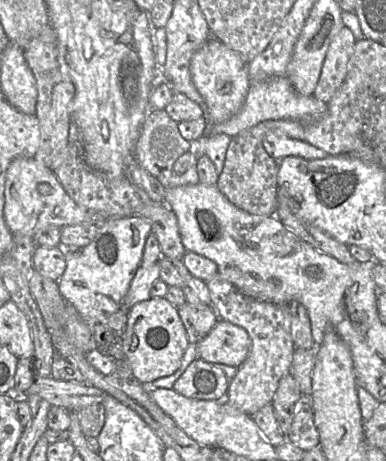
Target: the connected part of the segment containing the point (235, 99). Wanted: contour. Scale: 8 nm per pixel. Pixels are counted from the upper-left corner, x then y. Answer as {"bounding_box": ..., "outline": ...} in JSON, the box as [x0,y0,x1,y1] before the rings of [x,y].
{"bounding_box":[189,36,251,124],"outline":[[[211,36],[193,54],[189,71],[195,88],[207,105],[209,123],[220,124],[237,114],[242,108],[251,85],[248,77],[248,62],[242,55],[214,36]]]}

